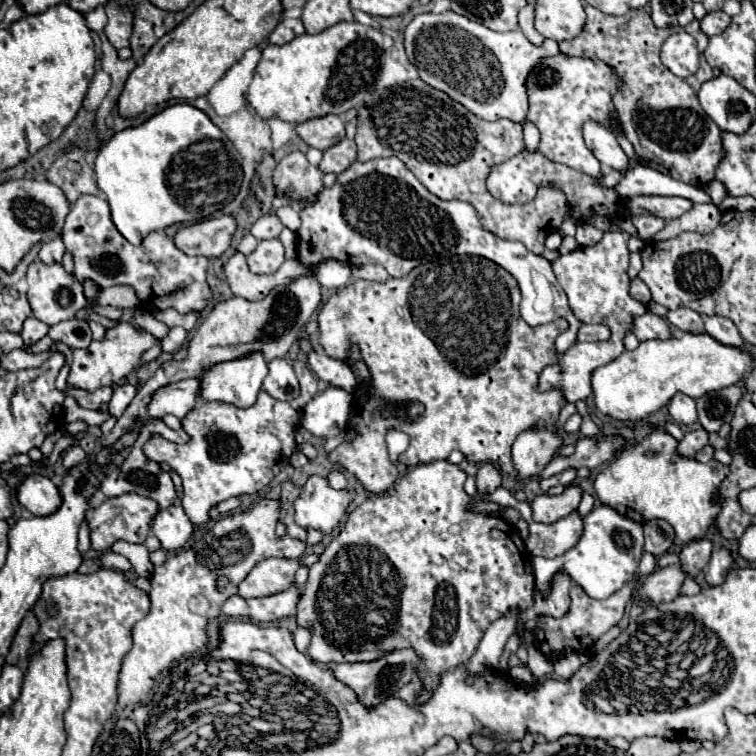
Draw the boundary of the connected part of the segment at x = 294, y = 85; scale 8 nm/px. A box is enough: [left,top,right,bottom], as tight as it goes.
[247,21,383,123]

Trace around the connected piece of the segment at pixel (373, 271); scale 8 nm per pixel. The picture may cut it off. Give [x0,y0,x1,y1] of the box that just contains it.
[351,265,389,283]

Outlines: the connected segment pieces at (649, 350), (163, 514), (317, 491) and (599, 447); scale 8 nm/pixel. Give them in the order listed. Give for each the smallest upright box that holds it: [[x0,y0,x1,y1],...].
[[591,333,751,421],[151,505,193,551],[293,475,351,535],[539,437,623,479]]

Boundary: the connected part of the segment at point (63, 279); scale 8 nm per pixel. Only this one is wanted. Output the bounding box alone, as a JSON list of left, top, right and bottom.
[27,261,87,325]

